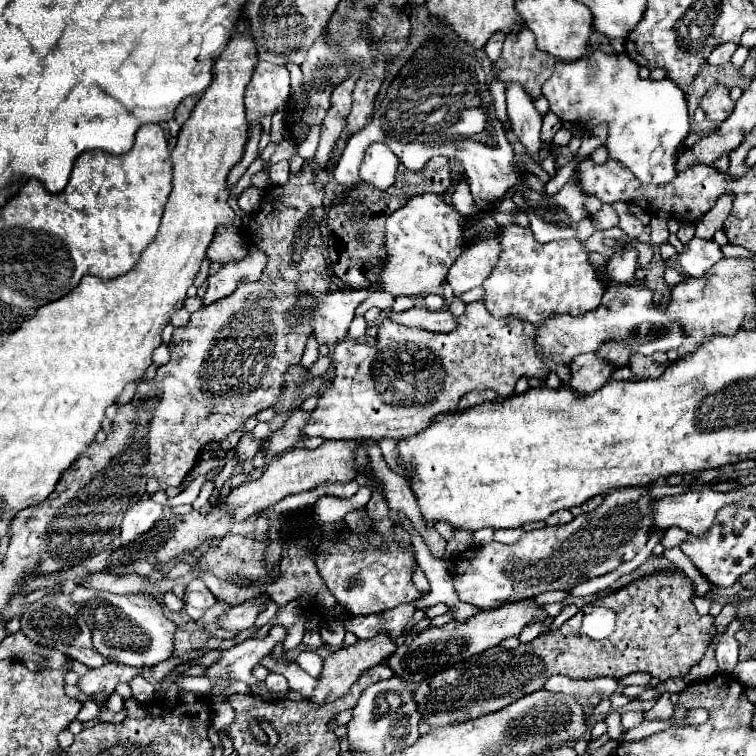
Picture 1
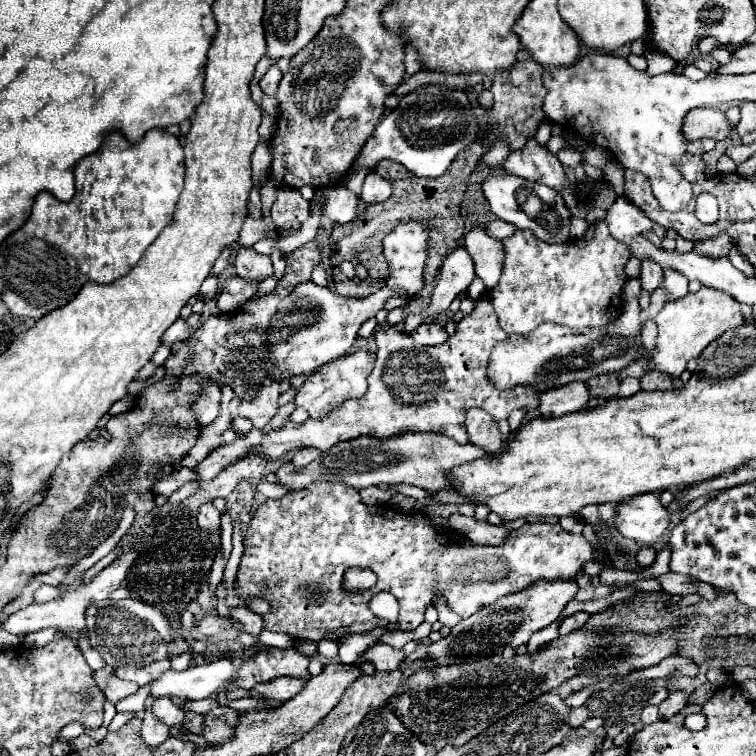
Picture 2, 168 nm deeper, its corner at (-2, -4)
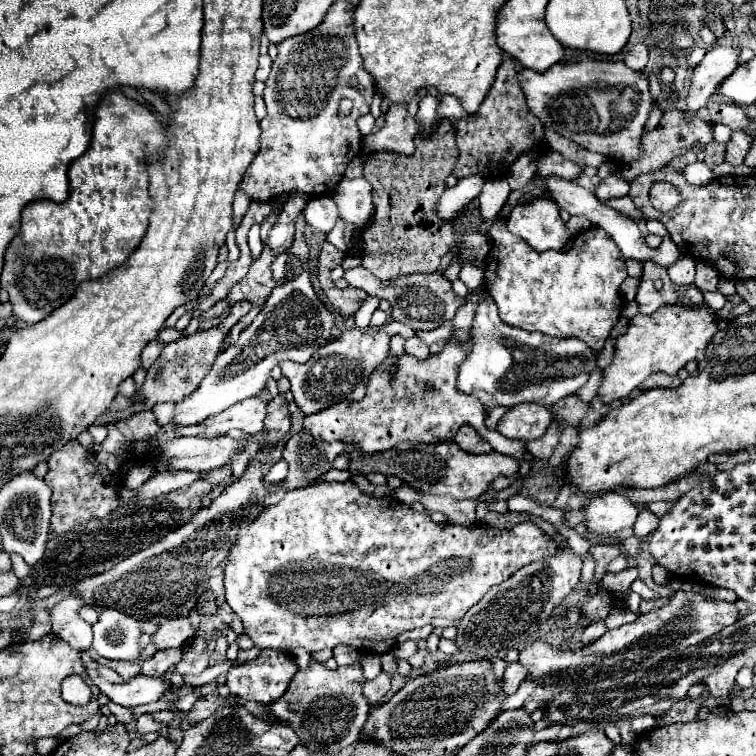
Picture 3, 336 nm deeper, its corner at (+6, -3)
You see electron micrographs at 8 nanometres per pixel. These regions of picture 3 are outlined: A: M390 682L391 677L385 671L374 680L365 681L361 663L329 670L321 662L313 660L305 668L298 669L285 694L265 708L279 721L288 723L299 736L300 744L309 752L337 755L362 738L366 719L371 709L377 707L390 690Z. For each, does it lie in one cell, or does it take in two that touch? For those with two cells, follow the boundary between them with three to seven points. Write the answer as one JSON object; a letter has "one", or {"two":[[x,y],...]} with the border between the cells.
{"A":{"two":[[365,681],[361,686],[363,695],[372,707]]}}

